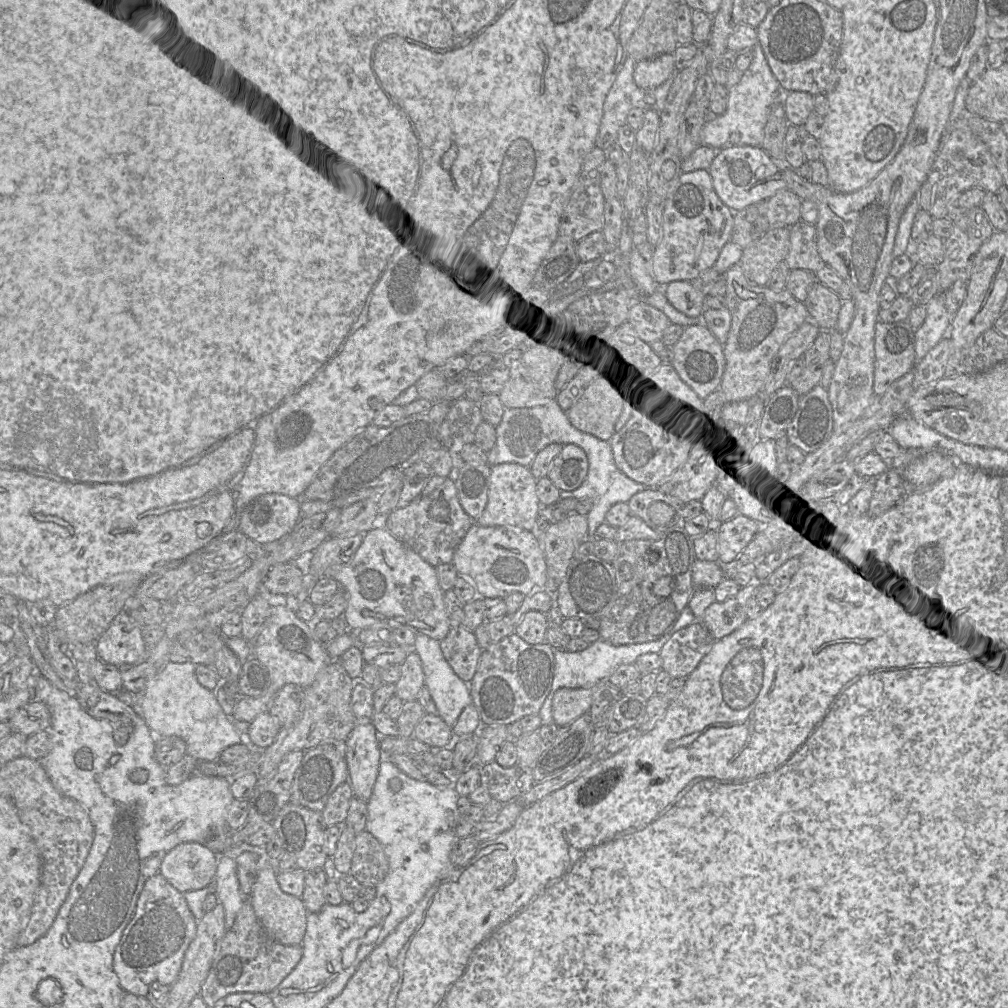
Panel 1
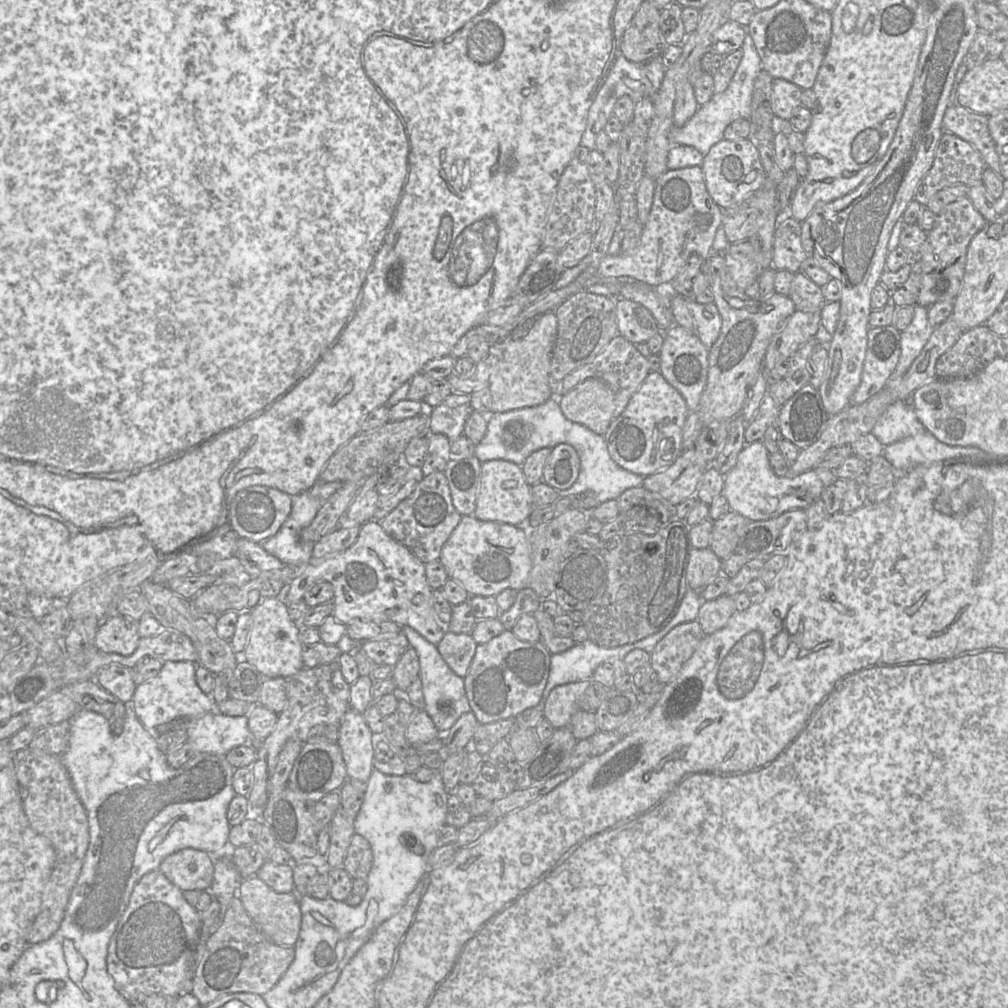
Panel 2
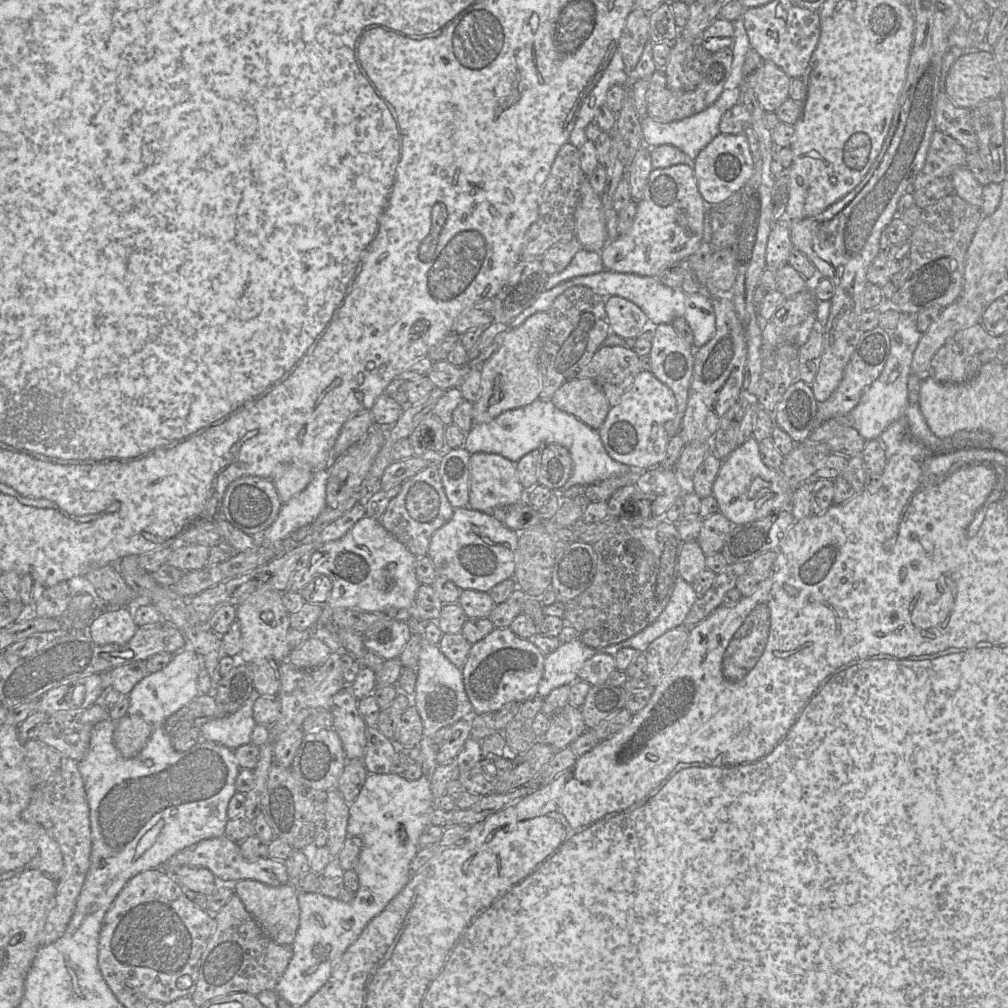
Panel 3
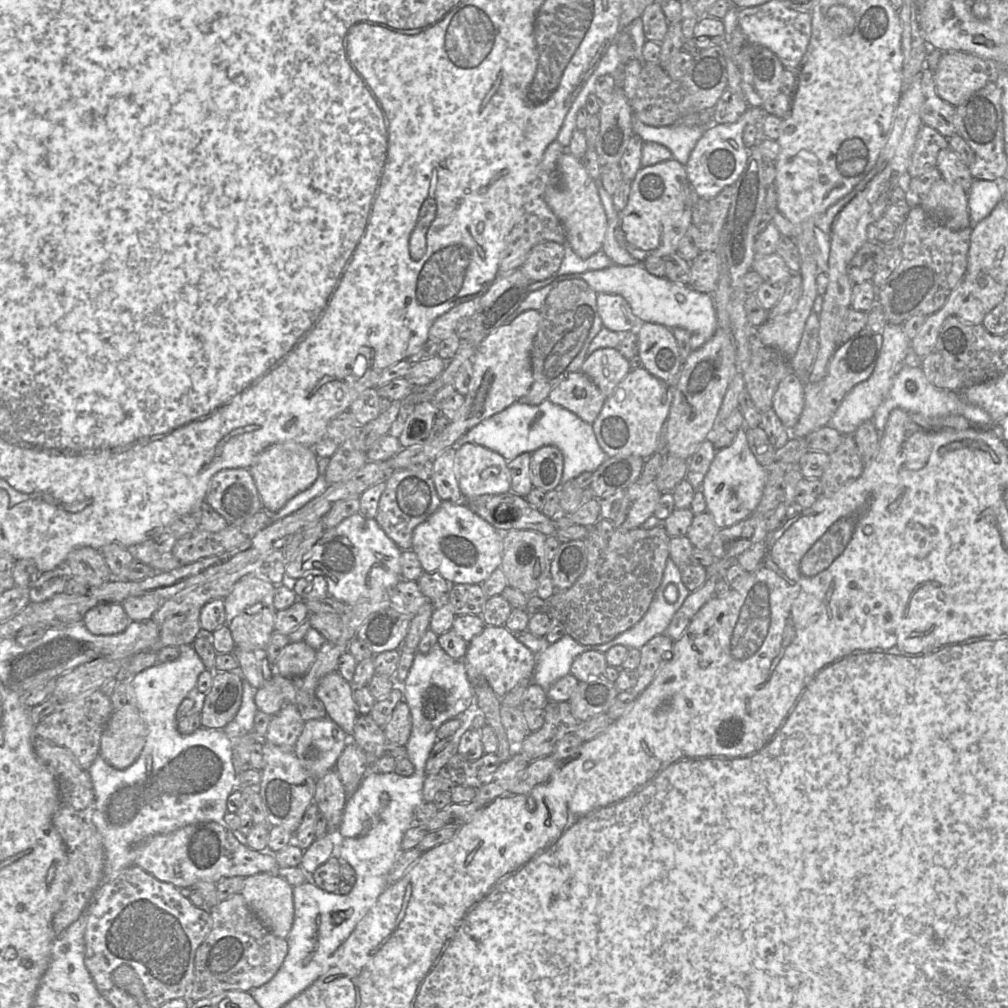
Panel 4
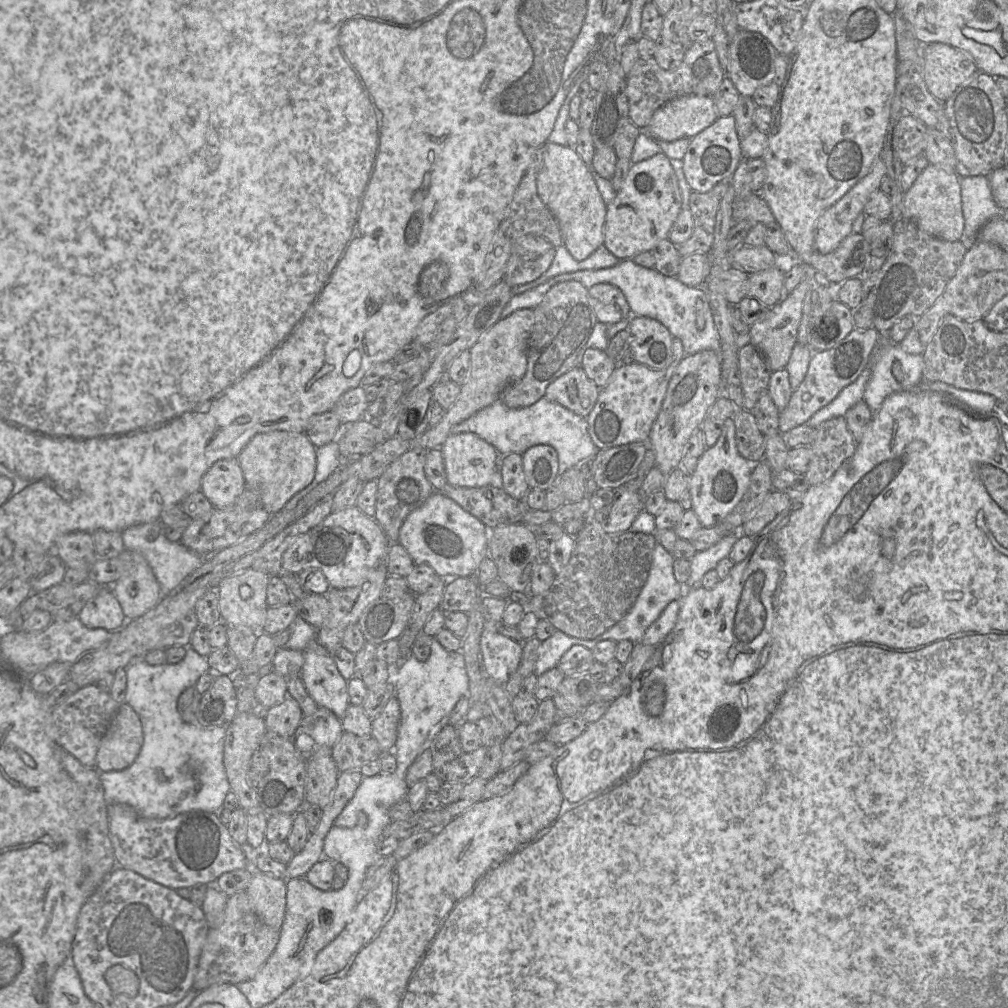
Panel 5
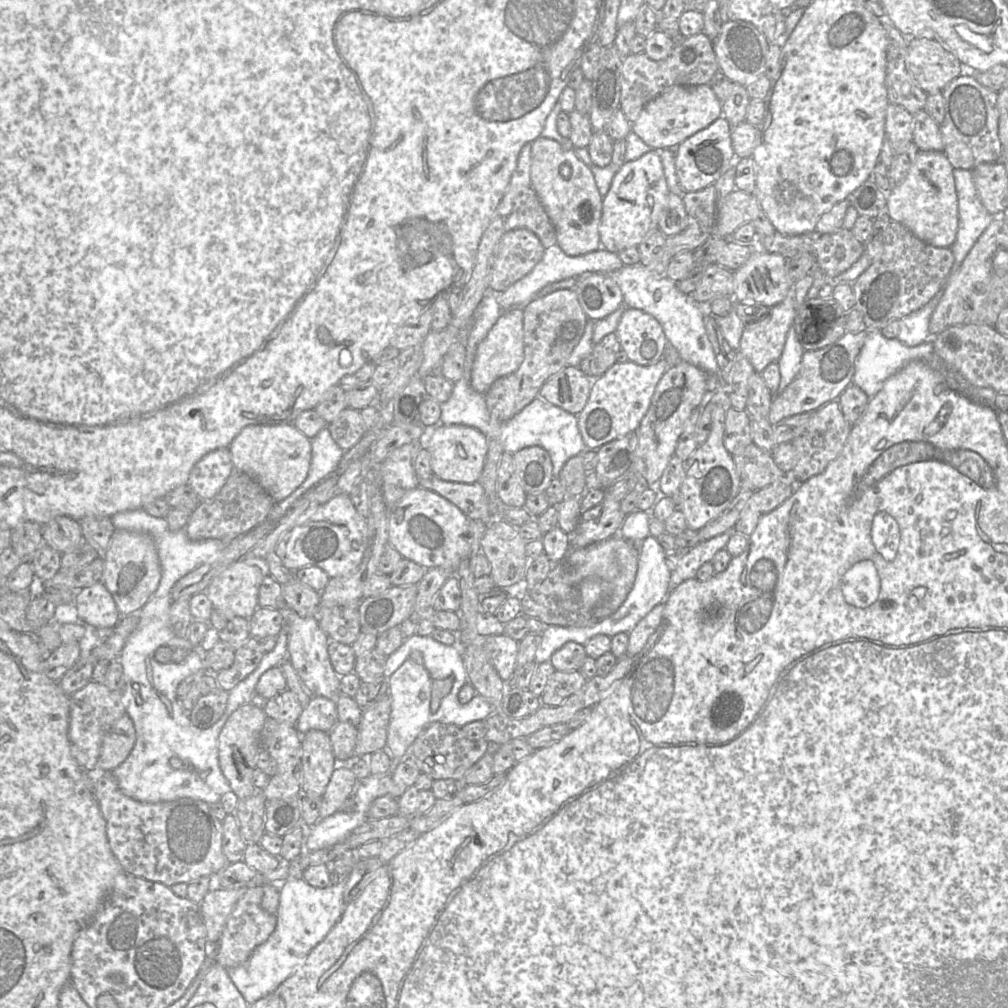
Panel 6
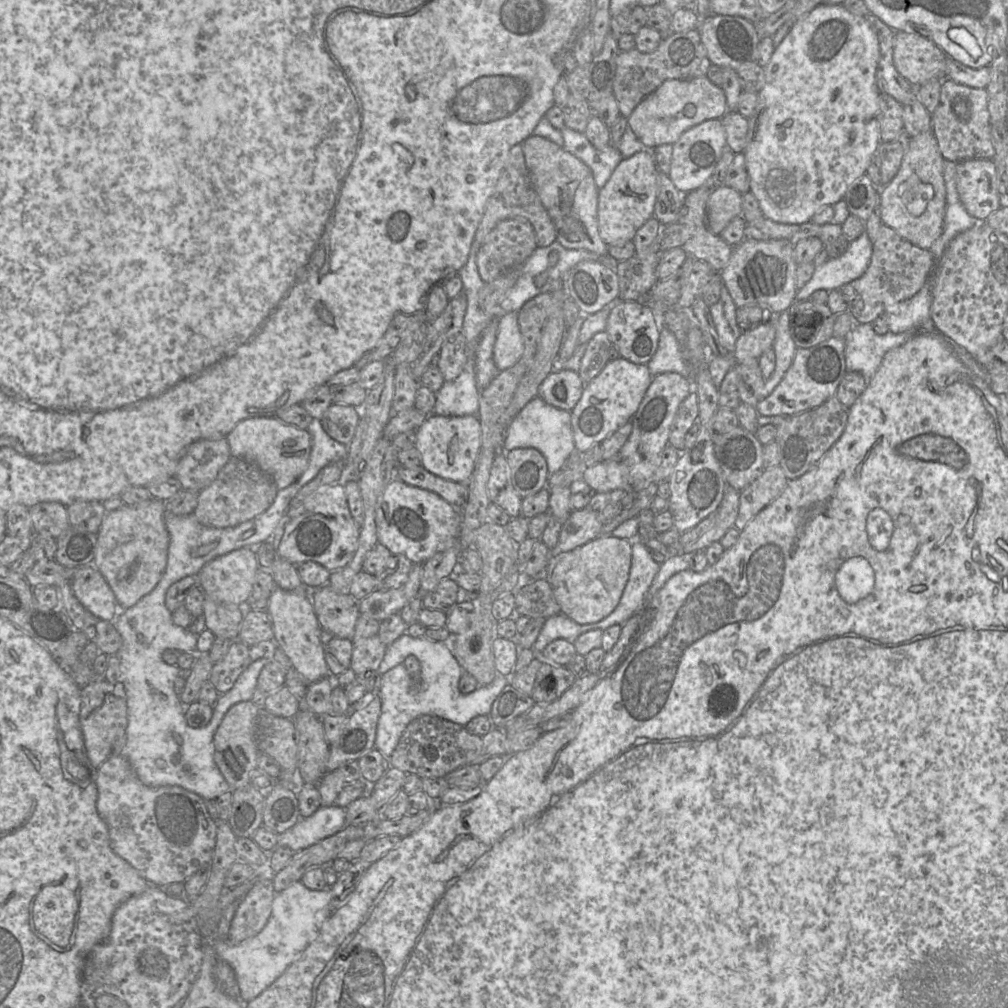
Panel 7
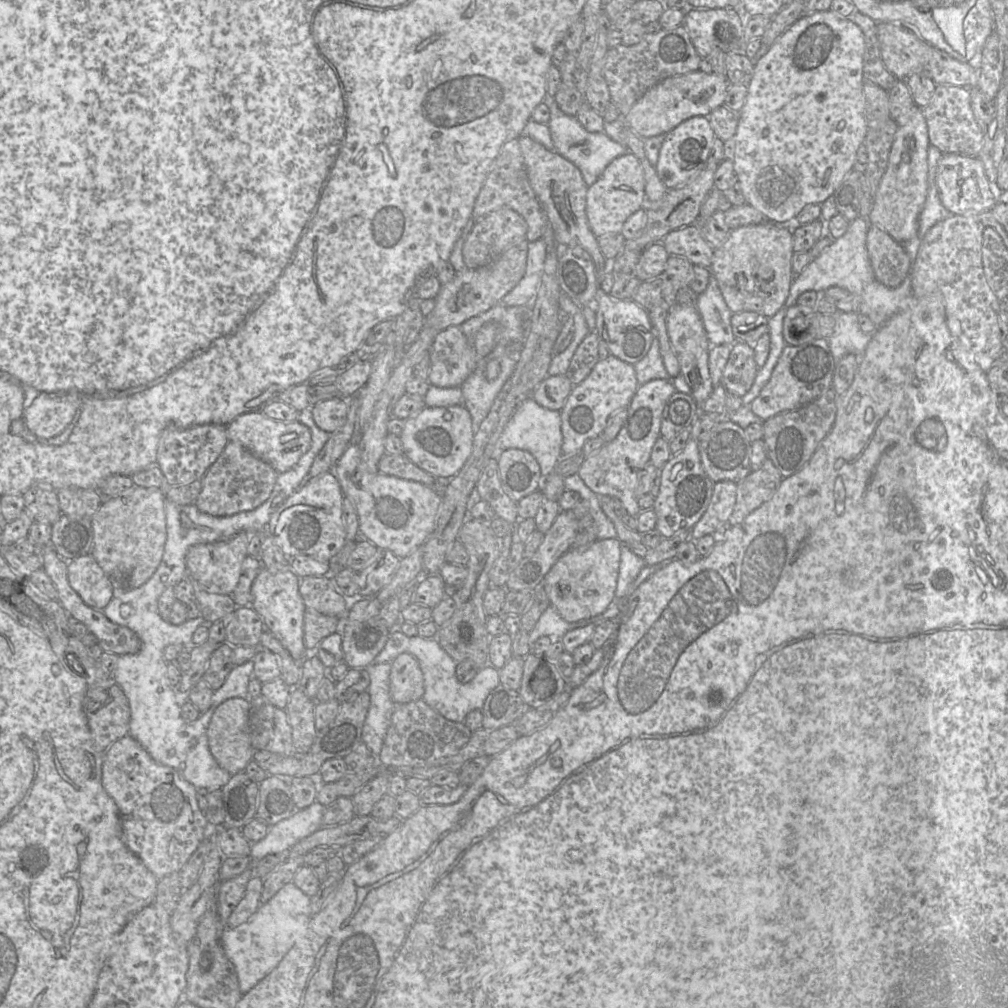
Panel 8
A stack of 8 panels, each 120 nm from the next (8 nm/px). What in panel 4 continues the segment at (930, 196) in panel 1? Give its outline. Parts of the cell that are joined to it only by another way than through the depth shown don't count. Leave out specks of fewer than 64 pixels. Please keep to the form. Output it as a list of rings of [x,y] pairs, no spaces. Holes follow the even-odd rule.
[[[923,124],[918,132],[908,166],[910,177],[918,177],[928,169],[936,167],[938,153],[947,147],[949,142],[946,137]]]

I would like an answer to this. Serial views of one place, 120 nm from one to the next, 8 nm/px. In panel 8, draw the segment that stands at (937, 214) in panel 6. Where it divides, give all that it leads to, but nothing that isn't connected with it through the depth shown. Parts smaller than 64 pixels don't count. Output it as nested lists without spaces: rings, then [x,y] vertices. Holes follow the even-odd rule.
[[[914,105],[910,119],[898,127],[892,144],[888,165],[876,192],[869,223],[879,226],[897,242],[904,243],[918,236],[919,216],[928,191],[928,126],[922,108]]]

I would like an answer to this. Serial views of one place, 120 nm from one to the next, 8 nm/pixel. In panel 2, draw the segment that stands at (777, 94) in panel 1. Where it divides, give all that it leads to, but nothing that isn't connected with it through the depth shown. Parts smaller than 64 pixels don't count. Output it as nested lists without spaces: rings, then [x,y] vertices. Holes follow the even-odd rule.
[[[748,33],[741,49],[743,52],[742,59],[727,89],[722,93],[713,95],[709,102],[700,105],[696,113],[684,126],[677,127],[674,125],[668,134],[671,144],[694,147],[705,156],[712,146],[725,139],[724,131],[730,123],[740,118],[750,120],[754,82],[763,70],[763,63]]]

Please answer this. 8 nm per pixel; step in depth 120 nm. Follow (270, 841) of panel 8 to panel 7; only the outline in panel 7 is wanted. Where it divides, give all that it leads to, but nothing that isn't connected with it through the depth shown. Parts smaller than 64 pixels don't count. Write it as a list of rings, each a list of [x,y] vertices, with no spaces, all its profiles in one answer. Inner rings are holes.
[[[332,805],[320,806],[320,808],[311,816],[301,818],[293,827],[285,832],[278,834],[278,846],[285,846],[291,849],[294,853],[301,851],[311,845],[314,845],[321,840],[335,835],[346,827],[346,809]]]

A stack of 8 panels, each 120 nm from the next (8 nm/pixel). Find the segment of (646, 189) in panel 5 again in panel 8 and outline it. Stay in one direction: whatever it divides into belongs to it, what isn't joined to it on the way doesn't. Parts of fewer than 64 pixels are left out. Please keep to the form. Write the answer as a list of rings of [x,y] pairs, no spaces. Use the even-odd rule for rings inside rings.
[[[631,153],[614,159],[597,181],[590,185],[586,195],[586,215],[592,233],[598,238],[608,233],[621,233],[624,222],[646,203],[643,168]]]

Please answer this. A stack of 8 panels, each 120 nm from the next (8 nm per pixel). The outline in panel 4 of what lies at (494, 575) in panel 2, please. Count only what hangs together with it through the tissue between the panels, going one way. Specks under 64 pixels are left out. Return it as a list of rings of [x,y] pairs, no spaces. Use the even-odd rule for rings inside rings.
[[[443,500],[437,511],[415,528],[412,550],[424,571],[438,572],[454,584],[480,584],[500,567],[502,543],[503,532],[470,510],[466,504]]]

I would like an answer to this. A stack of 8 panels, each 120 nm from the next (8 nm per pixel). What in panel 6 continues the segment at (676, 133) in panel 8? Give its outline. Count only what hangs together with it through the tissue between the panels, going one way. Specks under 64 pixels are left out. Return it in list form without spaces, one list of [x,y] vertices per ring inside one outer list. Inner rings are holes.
[[[723,114],[708,127],[696,132],[678,145],[676,173],[679,184],[685,192],[706,188],[724,173],[733,163],[735,153],[731,141],[731,128]]]

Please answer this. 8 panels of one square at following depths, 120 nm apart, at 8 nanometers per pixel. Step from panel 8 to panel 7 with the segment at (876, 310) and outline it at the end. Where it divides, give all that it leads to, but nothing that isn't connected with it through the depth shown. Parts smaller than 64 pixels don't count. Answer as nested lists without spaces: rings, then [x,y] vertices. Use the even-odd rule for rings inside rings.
[[[865,231],[856,240],[849,242],[849,246],[843,255],[838,258],[828,258],[823,265],[815,267],[811,279],[801,289],[797,290],[796,300],[806,300],[816,290],[840,289],[849,282],[860,278],[869,266],[872,251],[872,242]],[[930,278],[911,298],[893,305],[883,316],[894,334],[907,331],[928,331],[932,327],[930,307],[932,303],[932,285]]]

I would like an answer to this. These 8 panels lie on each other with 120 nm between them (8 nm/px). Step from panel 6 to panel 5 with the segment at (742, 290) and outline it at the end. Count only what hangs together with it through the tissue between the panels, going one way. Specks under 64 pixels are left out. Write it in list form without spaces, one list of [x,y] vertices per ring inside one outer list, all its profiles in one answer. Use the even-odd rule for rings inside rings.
[[[778,267],[749,274],[746,297],[752,297],[767,307],[772,307],[784,297],[785,274]]]

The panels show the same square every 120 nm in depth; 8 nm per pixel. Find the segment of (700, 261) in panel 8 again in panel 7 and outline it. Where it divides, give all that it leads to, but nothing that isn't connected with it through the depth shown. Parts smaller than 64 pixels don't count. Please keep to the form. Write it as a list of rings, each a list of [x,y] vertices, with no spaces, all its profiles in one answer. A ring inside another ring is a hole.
[[[702,230],[681,248],[689,257],[709,263],[716,271],[721,271],[727,265],[733,250],[733,246],[709,230]]]

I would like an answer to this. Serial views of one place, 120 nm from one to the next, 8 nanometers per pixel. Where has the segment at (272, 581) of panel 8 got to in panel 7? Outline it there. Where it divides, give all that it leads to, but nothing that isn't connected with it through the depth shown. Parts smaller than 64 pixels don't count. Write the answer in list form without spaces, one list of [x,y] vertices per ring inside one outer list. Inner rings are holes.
[[[276,586],[269,598],[267,612],[273,623],[273,640],[307,685],[331,675],[324,655],[324,633],[309,599],[308,588],[288,591]]]

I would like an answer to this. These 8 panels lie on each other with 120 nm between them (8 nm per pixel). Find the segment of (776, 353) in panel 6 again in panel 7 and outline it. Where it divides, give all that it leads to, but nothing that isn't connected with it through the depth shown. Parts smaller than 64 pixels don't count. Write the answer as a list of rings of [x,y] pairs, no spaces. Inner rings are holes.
[[[774,317],[767,323],[750,331],[742,332],[736,341],[733,358],[736,362],[758,359],[763,352],[772,348],[775,338]]]

